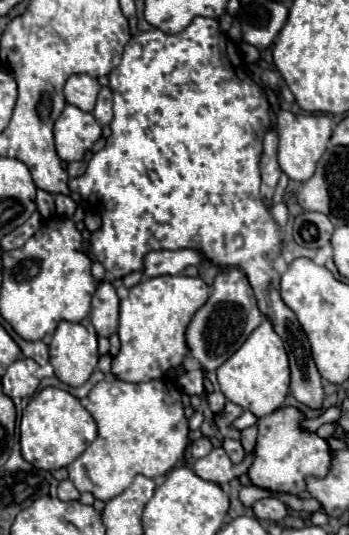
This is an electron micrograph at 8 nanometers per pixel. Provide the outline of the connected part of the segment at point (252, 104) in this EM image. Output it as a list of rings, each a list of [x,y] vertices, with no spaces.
[[[195,17],[191,21],[191,25],[187,29],[183,29],[181,33],[175,35],[167,35],[159,29],[151,29],[145,33],[139,33],[137,37],[133,37],[123,51],[123,59],[121,65],[117,69],[113,69],[109,73],[109,89],[113,91],[113,121],[111,121],[111,137],[107,139],[105,147],[97,153],[93,153],[87,171],[83,177],[77,179],[69,179],[69,187],[71,191],[79,193],[81,197],[85,197],[89,201],[89,205],[93,207],[93,211],[99,211],[101,215],[101,229],[91,233],[91,247],[93,247],[93,255],[103,263],[105,267],[105,279],[107,281],[115,281],[125,277],[127,273],[133,271],[141,271],[143,269],[143,255],[147,251],[157,251],[157,249],[193,249],[199,251],[211,265],[219,265],[219,267],[237,267],[239,271],[245,273],[245,277],[249,279],[249,285],[253,287],[255,299],[259,303],[259,311],[263,313],[263,317],[273,325],[275,333],[283,339],[287,355],[289,355],[289,363],[291,363],[291,391],[295,395],[295,399],[299,403],[305,403],[309,407],[321,407],[323,401],[323,387],[321,387],[321,375],[311,359],[311,349],[309,349],[309,341],[307,335],[303,333],[295,313],[285,305],[285,301],[279,295],[279,273],[275,269],[275,261],[281,255],[281,247],[283,247],[283,233],[279,229],[279,225],[275,223],[271,211],[265,207],[261,195],[259,195],[259,183],[261,183],[261,175],[259,175],[259,159],[261,159],[261,151],[263,151],[263,133],[269,127],[269,105],[265,99],[265,93],[249,79],[245,63],[241,59],[241,55],[237,53],[239,47],[225,35],[219,31],[219,23],[215,19],[207,19],[207,17]]]

